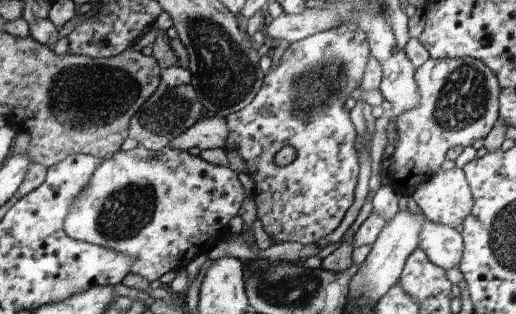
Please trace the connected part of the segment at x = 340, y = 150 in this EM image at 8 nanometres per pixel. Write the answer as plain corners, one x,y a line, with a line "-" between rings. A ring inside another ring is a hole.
340,25
339,27
334,27
328,31
322,31
299,40
298,42
294,42
284,50
284,54
282,54
277,68
267,71
264,84
260,87
258,94
252,99
252,102
242,110
232,113
225,118
229,130
226,150
236,149
236,152
246,161
248,166
247,174
254,180
252,197
257,208
257,219
262,222
264,230
268,232
268,236
272,236
272,240
274,240
275,243
298,242
298,244
304,244
304,246
316,244
320,238
332,234
334,230
340,226
340,222
342,222
346,210
352,206
354,202
354,189
356,188
358,178
359,154
356,152
356,148
354,148
354,138
356,138
357,133
351,121
350,110
345,107
345,102
350,98
350,90
360,88
360,83
362,82
362,78
364,78
364,70
366,70
366,64
368,64
370,55
370,44
368,44
366,30
360,28
360,26
358,26
356,30
351,30
346,25
-
264,108
268,108
270,114
262,114
-
284,146
292,146
296,150
296,158
287,166
278,166
278,164
274,163
274,156
276,152
284,148

